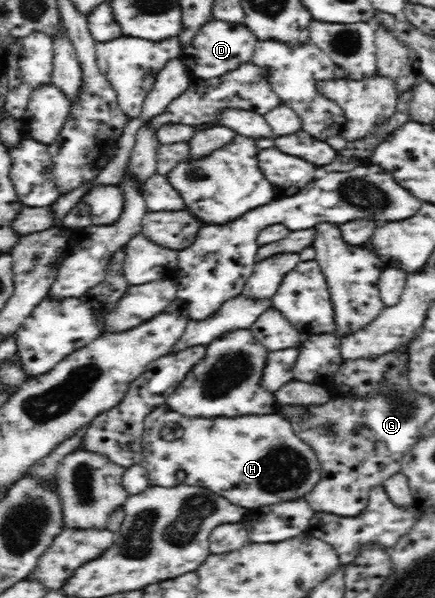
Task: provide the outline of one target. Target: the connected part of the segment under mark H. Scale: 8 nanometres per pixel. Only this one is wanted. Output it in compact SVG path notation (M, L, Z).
M160 406L146 416L141 448L139 464L146 468L151 486L172 488L178 484L198 484L244 508L262 508L305 498L322 476L322 465L314 449L292 432L292 424L278 414L184 418Z

